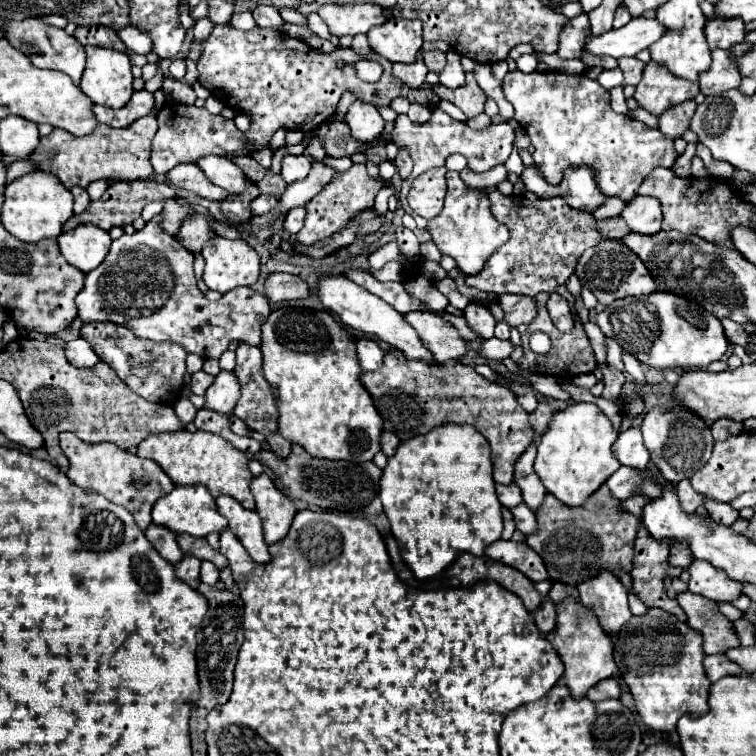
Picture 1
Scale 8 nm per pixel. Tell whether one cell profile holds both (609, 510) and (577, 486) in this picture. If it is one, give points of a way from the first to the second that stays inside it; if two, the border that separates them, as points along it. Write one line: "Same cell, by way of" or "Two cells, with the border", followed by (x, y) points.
Two cells, with the border (546, 493), (552, 494), (557, 500), (567, 504), (567, 506), (577, 507), (582, 506), (588, 500), (588, 497), (602, 486)

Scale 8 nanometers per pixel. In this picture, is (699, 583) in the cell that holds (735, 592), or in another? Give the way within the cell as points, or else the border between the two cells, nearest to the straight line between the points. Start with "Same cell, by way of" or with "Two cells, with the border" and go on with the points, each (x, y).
Same cell, by way of (717, 583)

